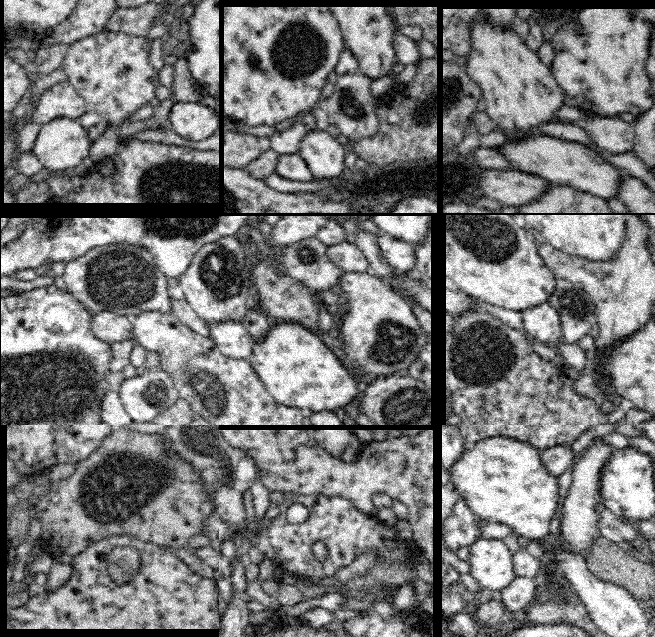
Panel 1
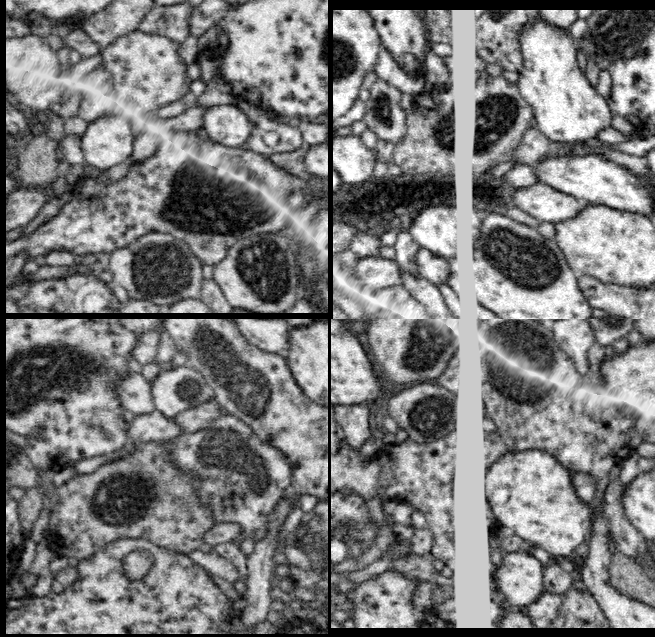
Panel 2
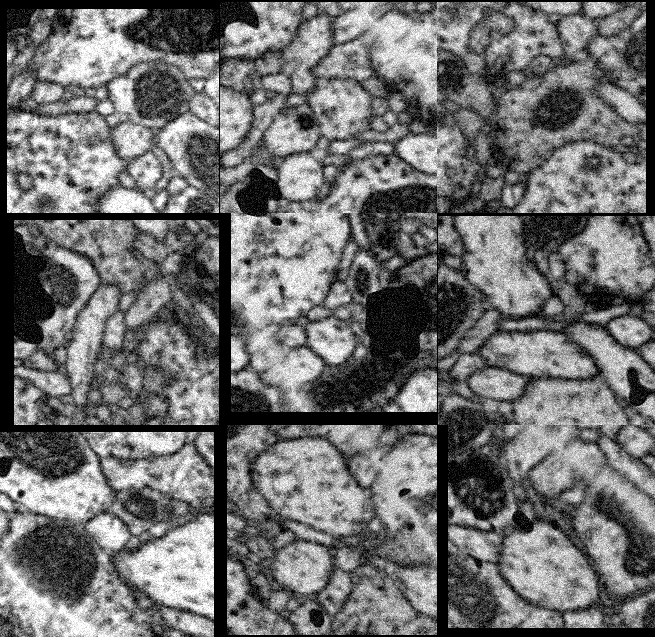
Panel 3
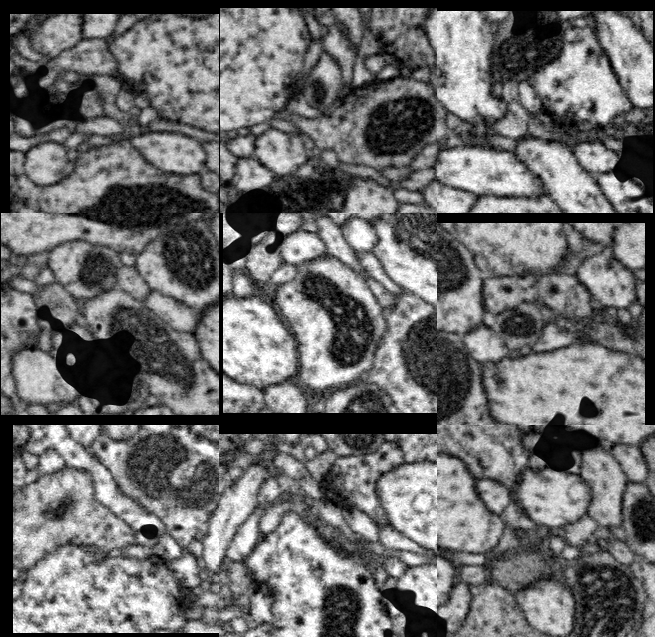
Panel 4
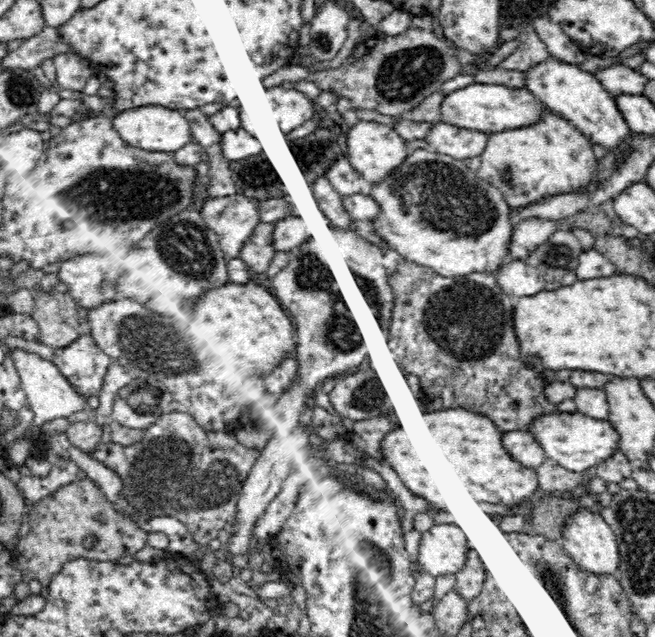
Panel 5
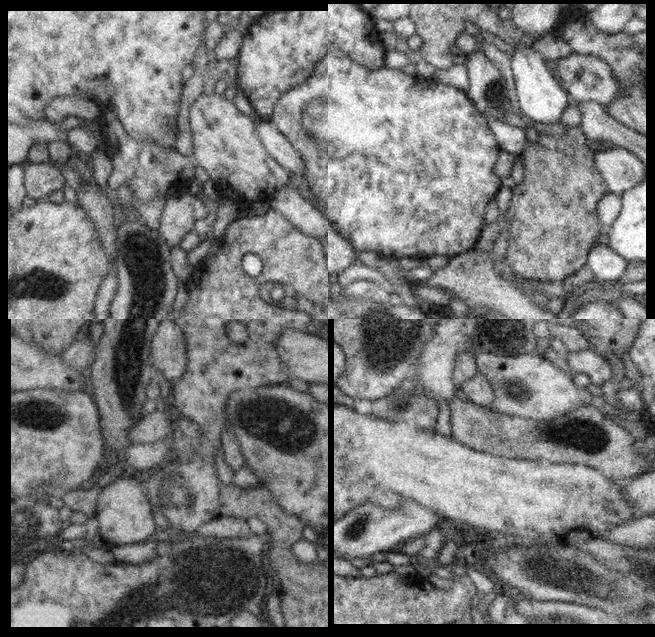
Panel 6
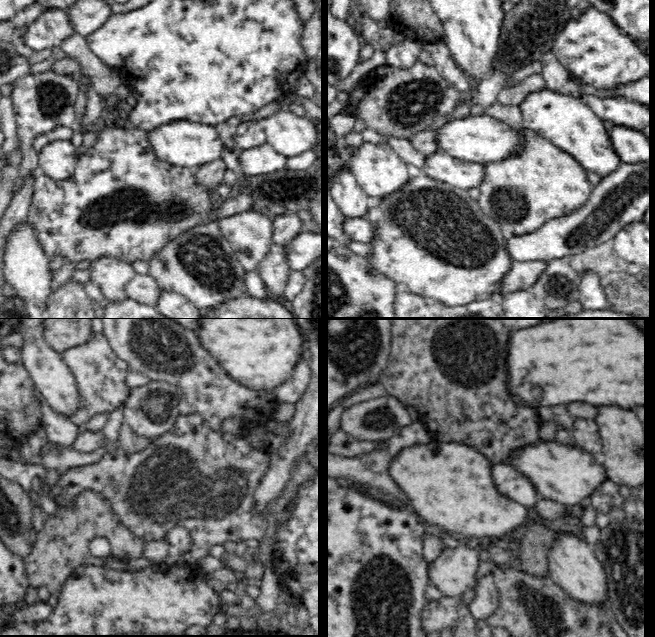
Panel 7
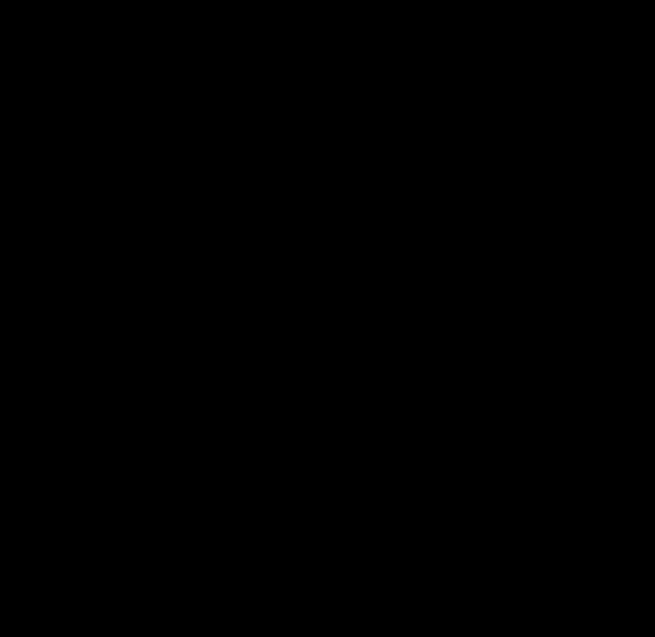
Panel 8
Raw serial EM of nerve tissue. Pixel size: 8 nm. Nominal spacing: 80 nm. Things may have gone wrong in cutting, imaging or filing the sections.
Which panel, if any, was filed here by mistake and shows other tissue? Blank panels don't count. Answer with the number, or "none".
6

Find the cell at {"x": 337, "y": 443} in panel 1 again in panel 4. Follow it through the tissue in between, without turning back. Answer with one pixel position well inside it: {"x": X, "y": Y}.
{"x": 288, "y": 402}

